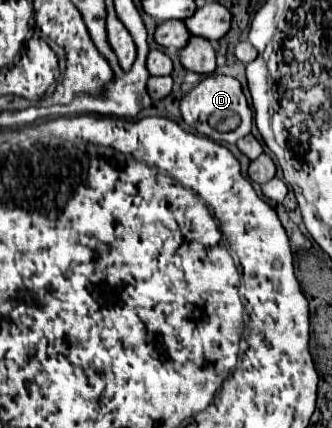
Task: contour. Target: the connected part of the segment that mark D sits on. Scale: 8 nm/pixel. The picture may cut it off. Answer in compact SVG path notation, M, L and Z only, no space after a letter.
M211 74L203 78L189 94L185 94L181 98L181 114L183 120L199 134L205 134L217 142L227 142L227 144L235 144L237 140L247 136L253 124L253 112L247 104L239 80L223 74Z

